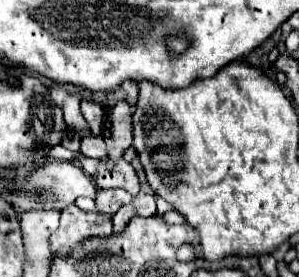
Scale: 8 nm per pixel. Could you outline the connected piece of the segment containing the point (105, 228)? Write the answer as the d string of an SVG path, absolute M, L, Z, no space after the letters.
M68 205L60 215L60 227L50 235L52 253L64 247L78 247L92 237L108 237L112 231L112 219L98 213L84 213L76 205Z

